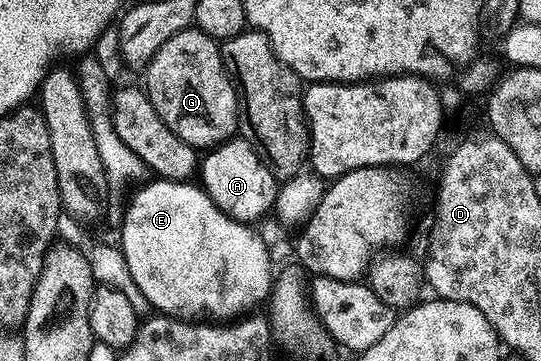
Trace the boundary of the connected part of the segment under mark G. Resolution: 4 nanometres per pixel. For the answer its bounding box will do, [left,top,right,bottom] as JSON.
[144,27,239,151]

